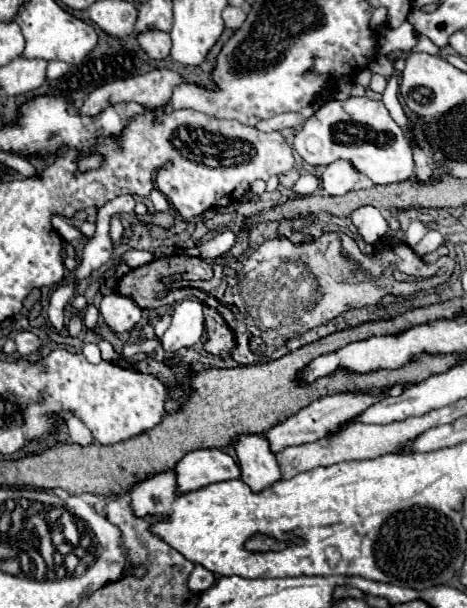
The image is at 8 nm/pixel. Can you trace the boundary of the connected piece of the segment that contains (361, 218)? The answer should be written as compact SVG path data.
M359 207L353 215L353 225L357 227L357 233L361 235L361 239L369 245L375 245L389 229L385 213L375 209L375 207Z

